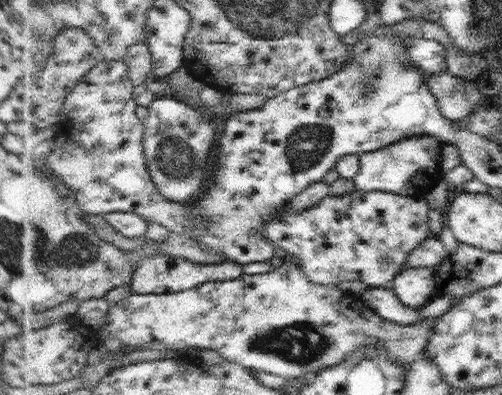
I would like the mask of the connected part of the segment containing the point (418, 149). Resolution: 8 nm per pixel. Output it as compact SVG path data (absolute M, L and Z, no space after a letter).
M414 135L376 152L361 154L361 173L355 178L357 190L366 193L388 191L404 196L426 198L446 177L439 163L444 144L443 140L432 135Z

